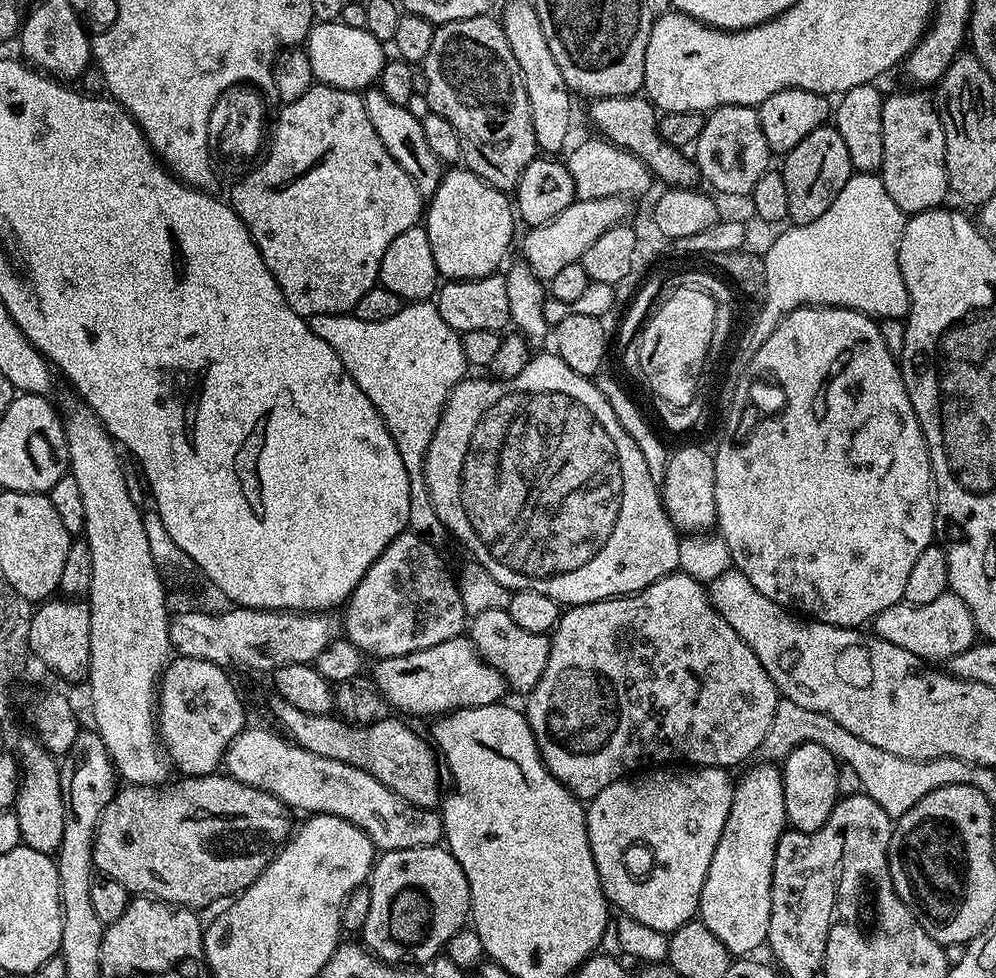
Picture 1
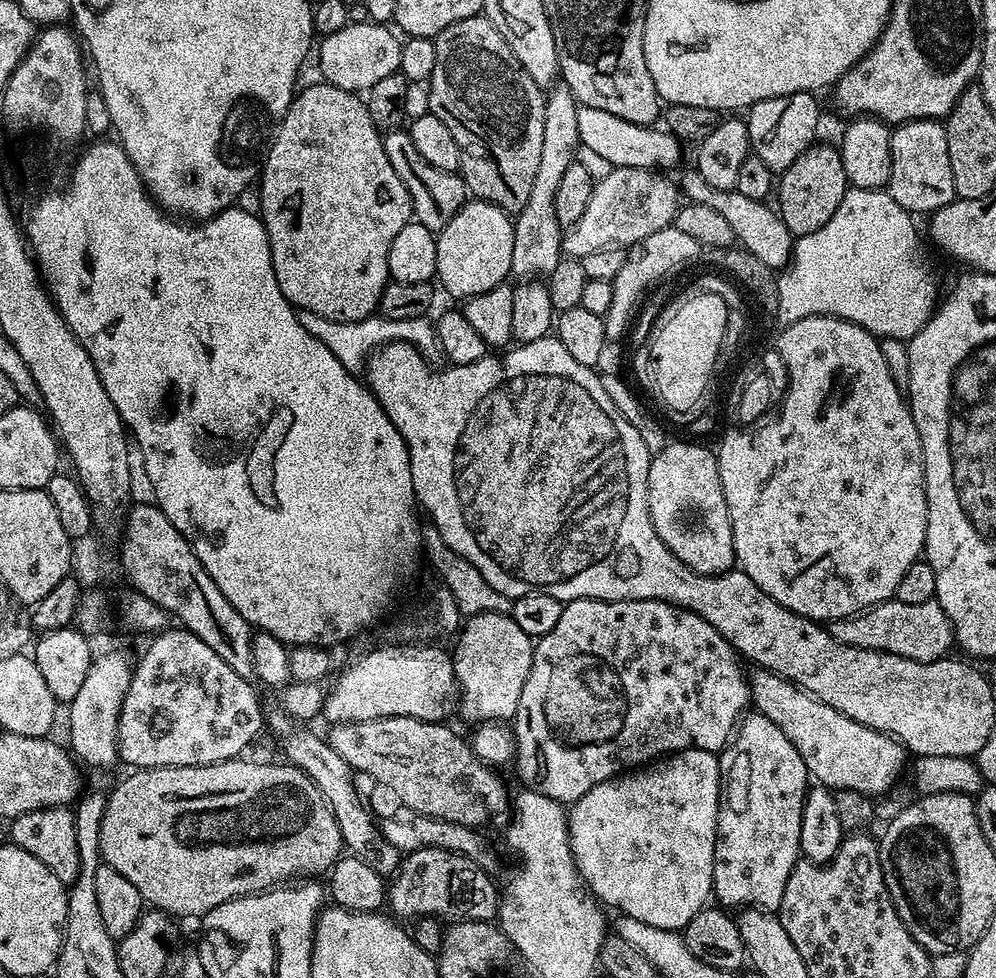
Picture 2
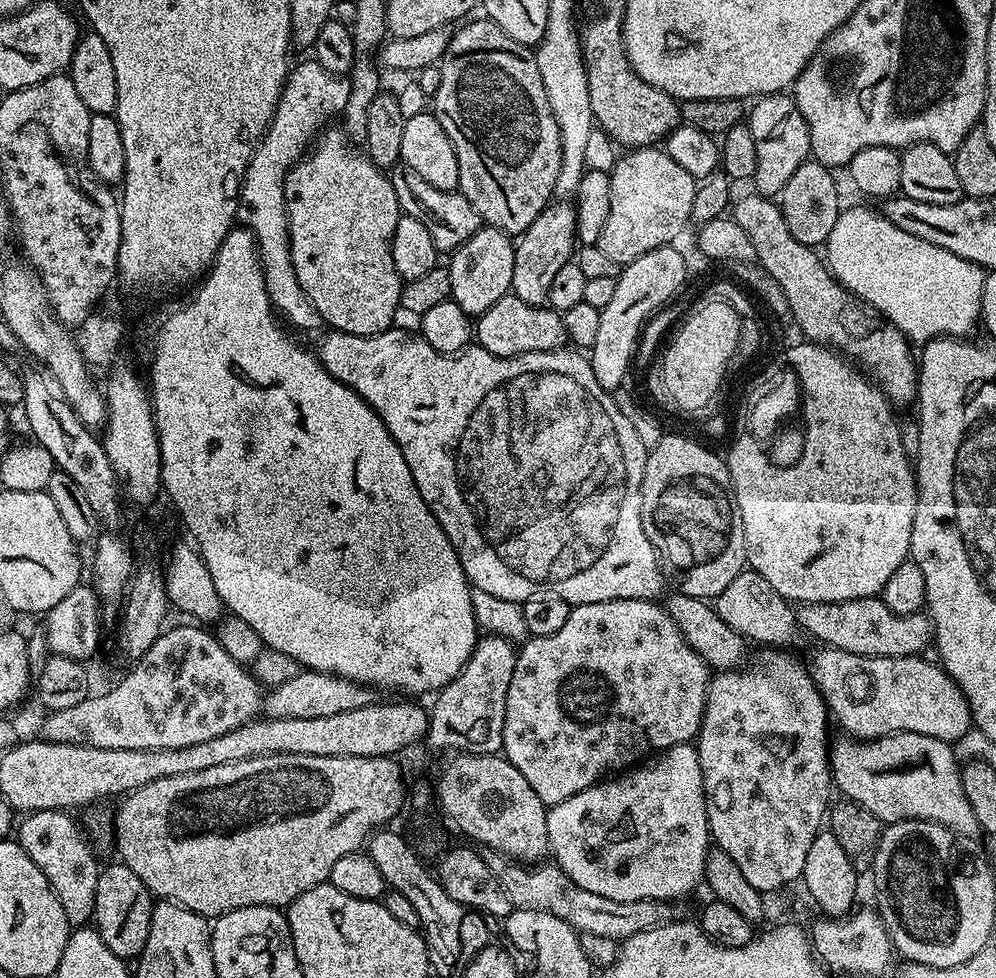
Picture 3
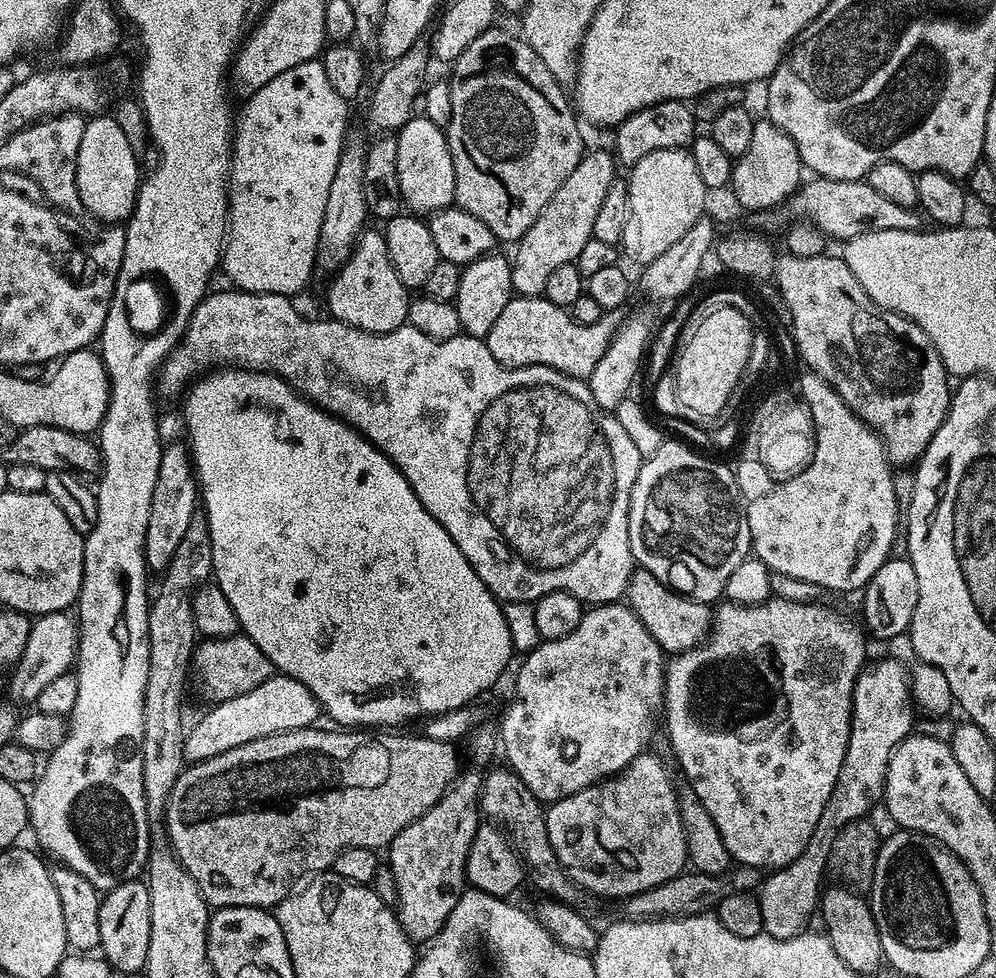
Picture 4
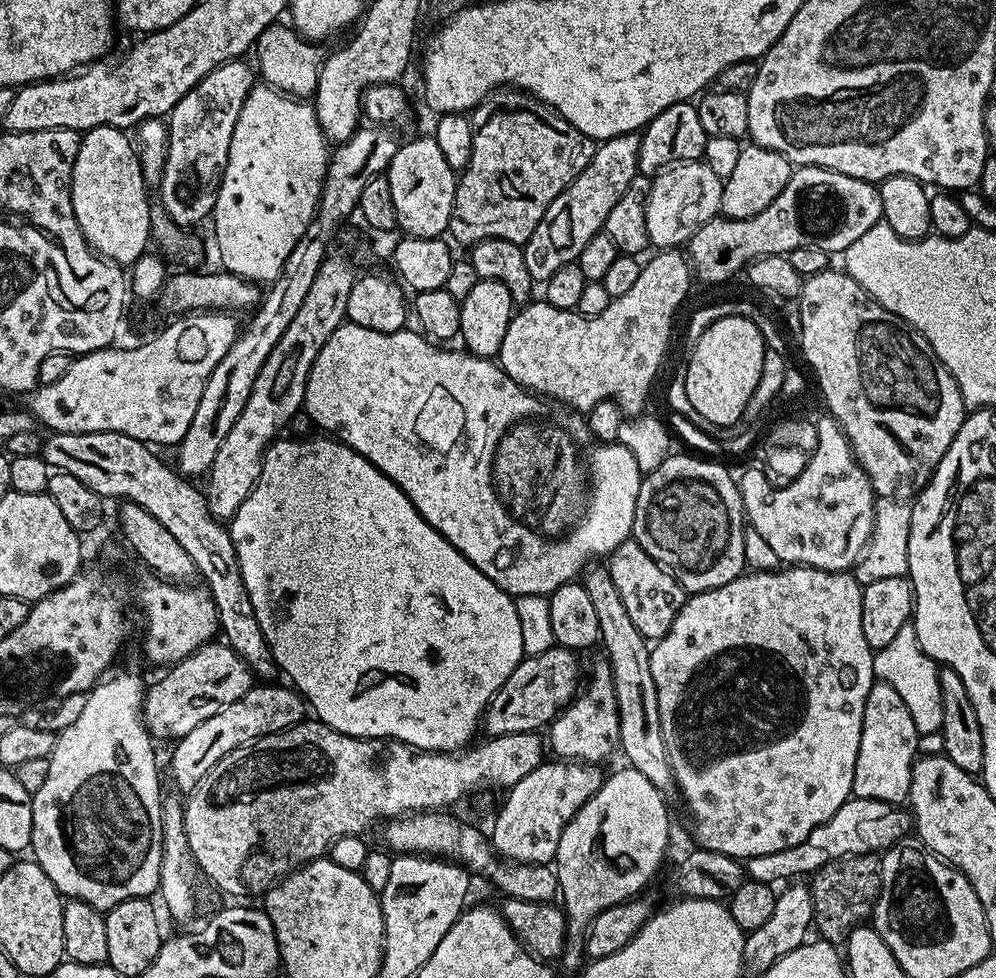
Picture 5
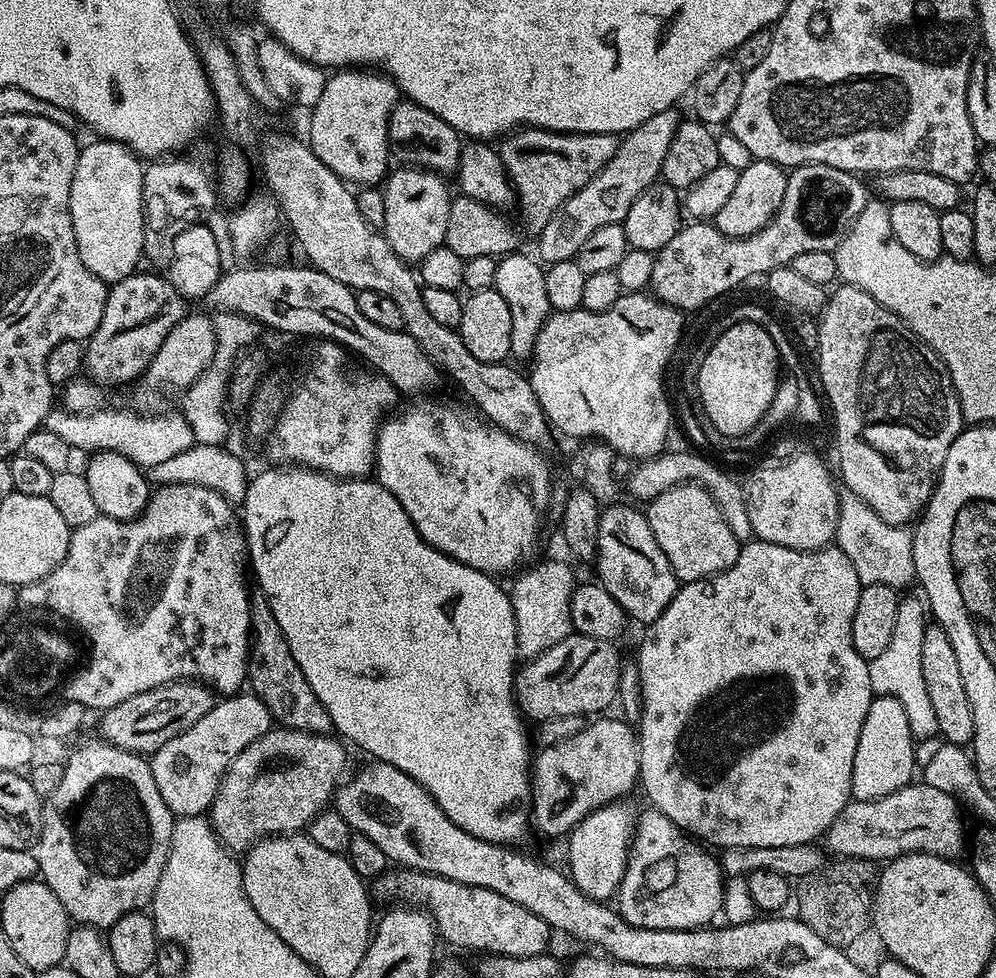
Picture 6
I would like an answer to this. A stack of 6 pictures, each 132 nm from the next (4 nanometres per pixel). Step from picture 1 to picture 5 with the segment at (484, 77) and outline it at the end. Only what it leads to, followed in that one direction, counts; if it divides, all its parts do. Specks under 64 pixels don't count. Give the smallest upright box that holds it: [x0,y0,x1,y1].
[448,86,596,246]

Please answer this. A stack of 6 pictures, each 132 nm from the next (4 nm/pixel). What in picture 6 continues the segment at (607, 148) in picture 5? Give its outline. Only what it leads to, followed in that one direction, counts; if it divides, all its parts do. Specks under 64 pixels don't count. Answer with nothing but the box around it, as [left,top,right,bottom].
[536,108,682,265]

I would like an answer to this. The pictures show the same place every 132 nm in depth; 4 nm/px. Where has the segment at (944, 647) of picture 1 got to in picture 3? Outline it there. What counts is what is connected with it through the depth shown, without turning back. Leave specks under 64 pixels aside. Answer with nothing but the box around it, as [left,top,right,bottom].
[794,596,934,658]

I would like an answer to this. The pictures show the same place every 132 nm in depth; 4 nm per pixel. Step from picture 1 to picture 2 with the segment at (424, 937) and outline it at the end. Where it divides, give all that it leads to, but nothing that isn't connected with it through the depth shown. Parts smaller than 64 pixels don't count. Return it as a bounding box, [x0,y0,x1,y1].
[386,848,500,922]

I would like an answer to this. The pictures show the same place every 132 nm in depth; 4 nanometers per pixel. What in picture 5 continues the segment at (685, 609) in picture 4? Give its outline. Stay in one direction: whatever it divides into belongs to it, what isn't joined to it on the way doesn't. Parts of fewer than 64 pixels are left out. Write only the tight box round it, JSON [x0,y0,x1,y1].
[606,538,686,642]

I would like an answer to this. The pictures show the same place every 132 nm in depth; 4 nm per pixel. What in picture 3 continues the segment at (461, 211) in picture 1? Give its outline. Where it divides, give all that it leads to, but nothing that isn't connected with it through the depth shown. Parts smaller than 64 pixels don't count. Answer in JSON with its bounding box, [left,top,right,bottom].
[446,226,516,317]

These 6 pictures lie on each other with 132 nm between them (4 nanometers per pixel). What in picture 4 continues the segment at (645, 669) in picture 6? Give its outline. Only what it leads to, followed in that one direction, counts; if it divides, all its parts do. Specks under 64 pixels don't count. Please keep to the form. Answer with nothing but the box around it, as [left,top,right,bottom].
[662,598,866,870]

